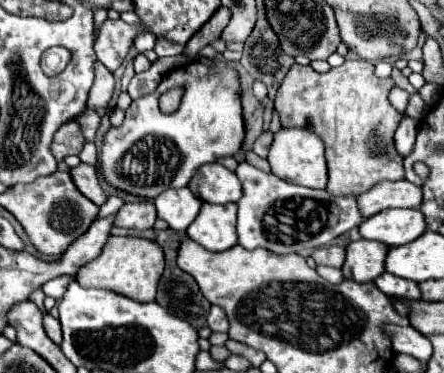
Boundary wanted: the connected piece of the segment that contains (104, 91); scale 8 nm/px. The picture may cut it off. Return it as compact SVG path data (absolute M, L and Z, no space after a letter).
M96 61L96 69L94 71L96 71L96 79L94 79L94 85L90 89L90 105L88 105L88 109L106 107L115 87L112 73L100 61Z

